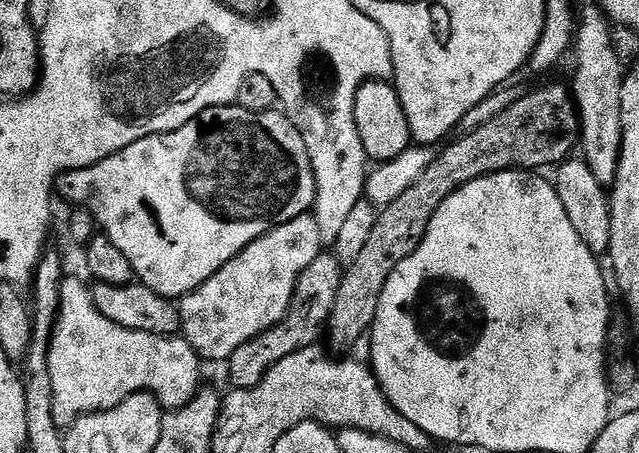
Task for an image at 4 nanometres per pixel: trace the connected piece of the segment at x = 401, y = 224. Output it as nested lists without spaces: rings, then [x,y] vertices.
[[[549,84],[546,88],[537,88],[534,92],[526,91],[514,104],[499,118],[491,118],[487,126],[479,126],[479,130],[458,135],[458,140],[454,144],[446,143],[433,157],[431,166],[423,170],[423,178],[415,182],[415,186],[410,186],[395,202],[391,202],[386,208],[380,209],[375,230],[371,230],[371,238],[367,238],[367,246],[363,246],[359,258],[355,258],[353,264],[344,269],[339,286],[339,294],[335,306],[329,315],[327,325],[327,340],[337,348],[349,348],[357,339],[364,337],[373,327],[373,319],[379,306],[379,298],[383,294],[383,286],[387,286],[387,278],[407,258],[414,252],[421,239],[427,234],[427,226],[431,218],[443,206],[447,197],[463,187],[467,182],[478,180],[484,176],[490,176],[496,172],[511,172],[514,170],[545,170],[548,164],[560,166],[574,155],[579,144],[581,134],[581,118],[577,114],[577,101],[573,99],[573,93],[568,87],[561,84]]]

